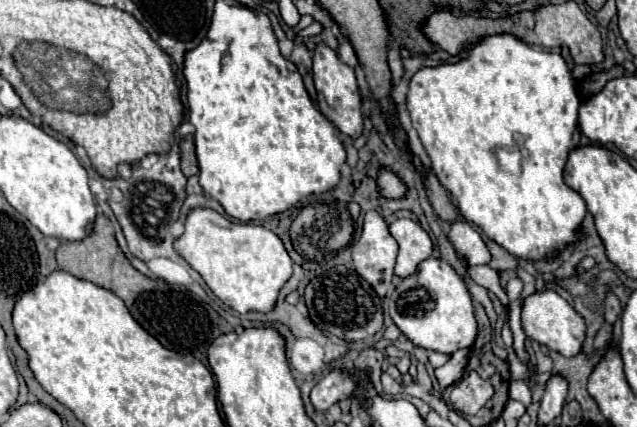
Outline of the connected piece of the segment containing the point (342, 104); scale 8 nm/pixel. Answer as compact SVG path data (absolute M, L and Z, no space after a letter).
M320 43L314 51L314 85L318 91L318 107L324 113L324 117L328 117L344 135L356 139L362 133L364 127L364 117L362 117L362 95L356 83L356 75L354 69L348 67L346 63L342 63L336 55L336 51L332 51L328 45Z

